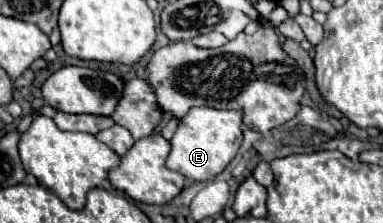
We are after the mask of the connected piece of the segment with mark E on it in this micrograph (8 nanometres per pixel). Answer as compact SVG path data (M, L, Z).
M191 108L185 118L179 120L177 132L171 138L171 152L165 166L191 180L211 180L221 174L235 158L241 140L241 110L215 110L215 108Z

